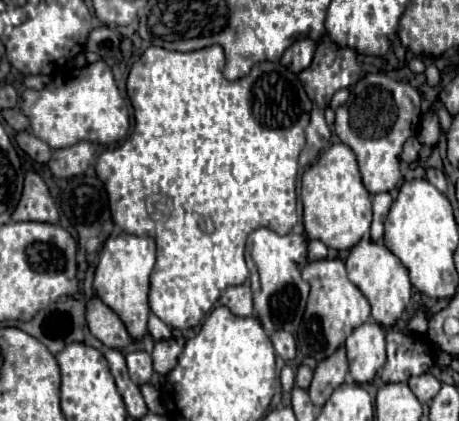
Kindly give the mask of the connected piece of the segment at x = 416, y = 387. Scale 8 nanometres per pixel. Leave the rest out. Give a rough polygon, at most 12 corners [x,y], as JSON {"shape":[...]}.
{"shape":[[423,373],[409,379],[411,391],[421,403],[439,393],[435,375]]}

